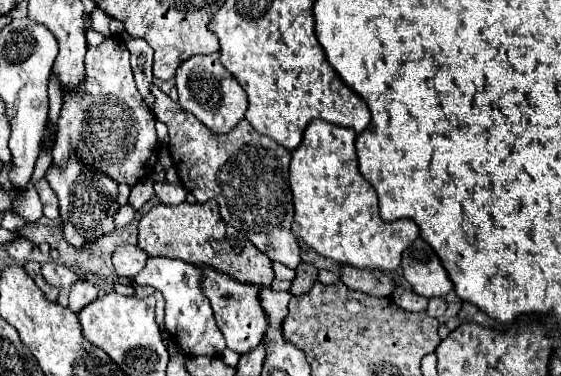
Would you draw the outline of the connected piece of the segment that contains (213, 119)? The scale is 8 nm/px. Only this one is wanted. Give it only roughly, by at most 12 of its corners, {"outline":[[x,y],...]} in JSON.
{"outline":[[219,52],[187,58],[181,108],[217,134],[245,118],[247,94]]}

